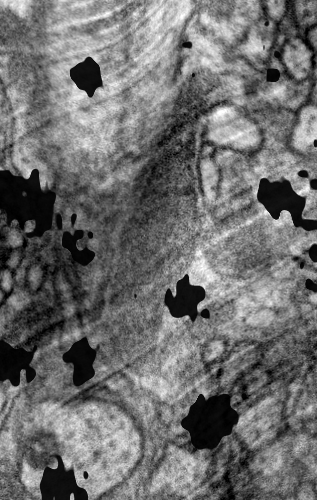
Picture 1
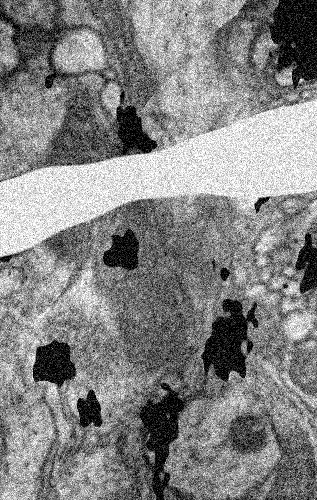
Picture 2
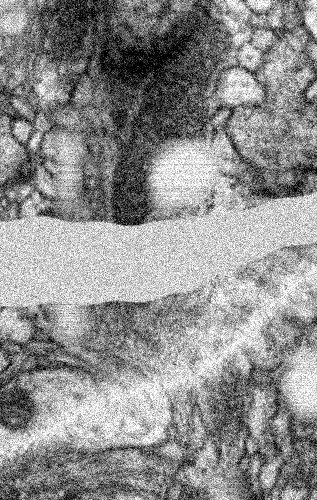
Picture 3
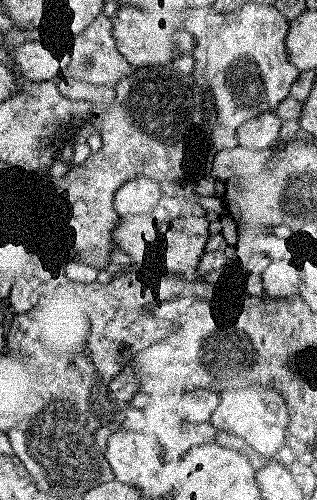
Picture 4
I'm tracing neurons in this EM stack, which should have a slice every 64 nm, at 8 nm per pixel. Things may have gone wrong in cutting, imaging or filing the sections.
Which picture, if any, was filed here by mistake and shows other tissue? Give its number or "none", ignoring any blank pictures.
4

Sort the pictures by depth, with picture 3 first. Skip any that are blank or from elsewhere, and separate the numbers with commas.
3, 1, 2

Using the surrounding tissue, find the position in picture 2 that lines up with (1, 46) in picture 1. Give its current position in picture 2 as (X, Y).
(249, 13)

